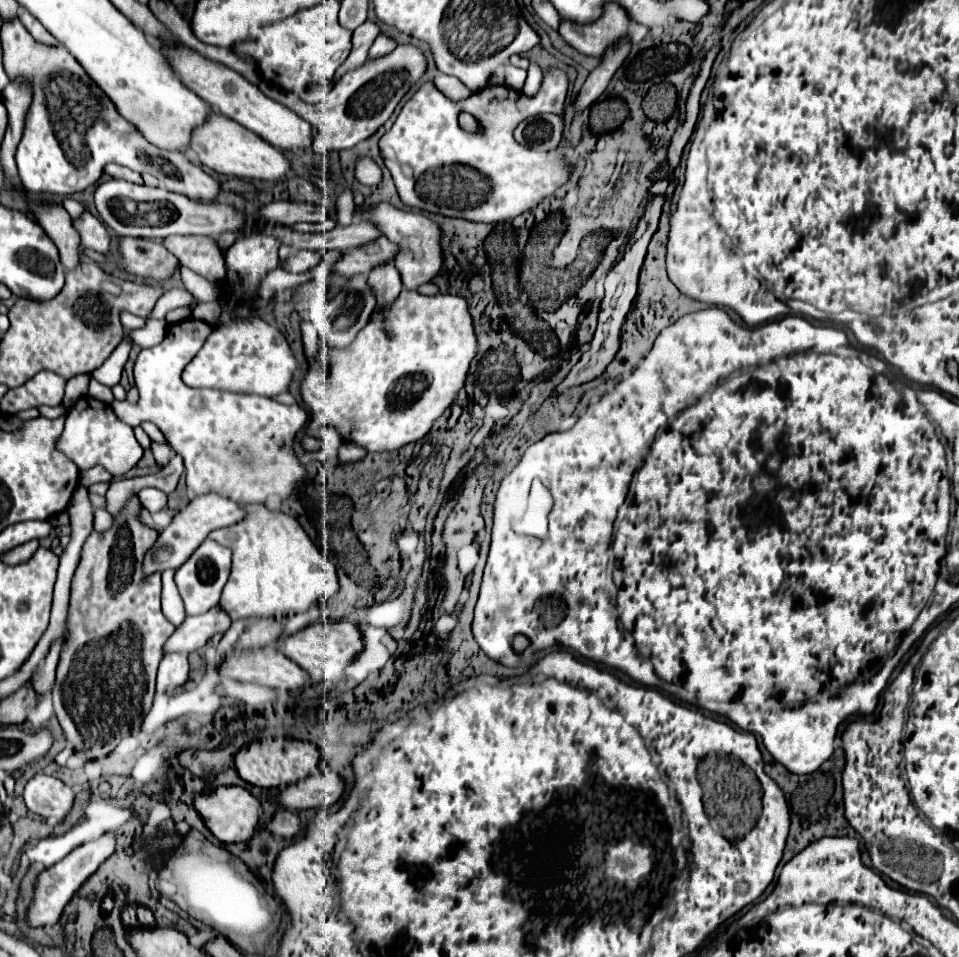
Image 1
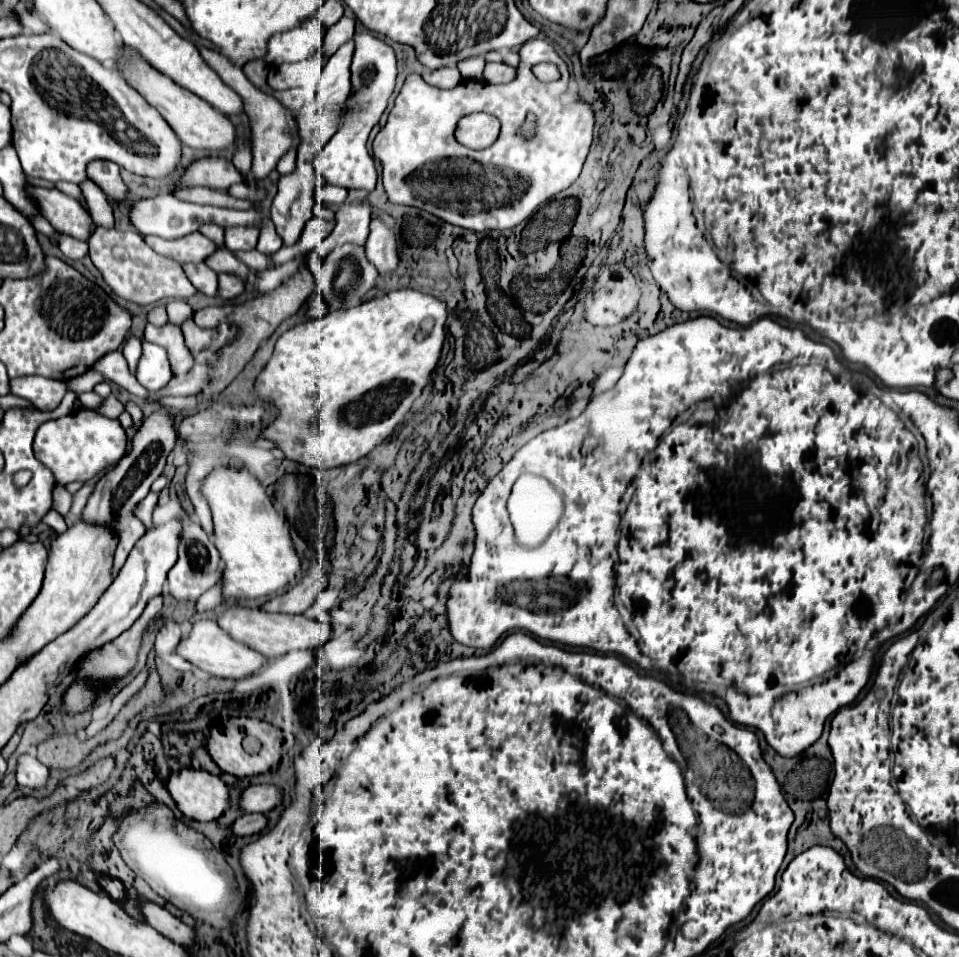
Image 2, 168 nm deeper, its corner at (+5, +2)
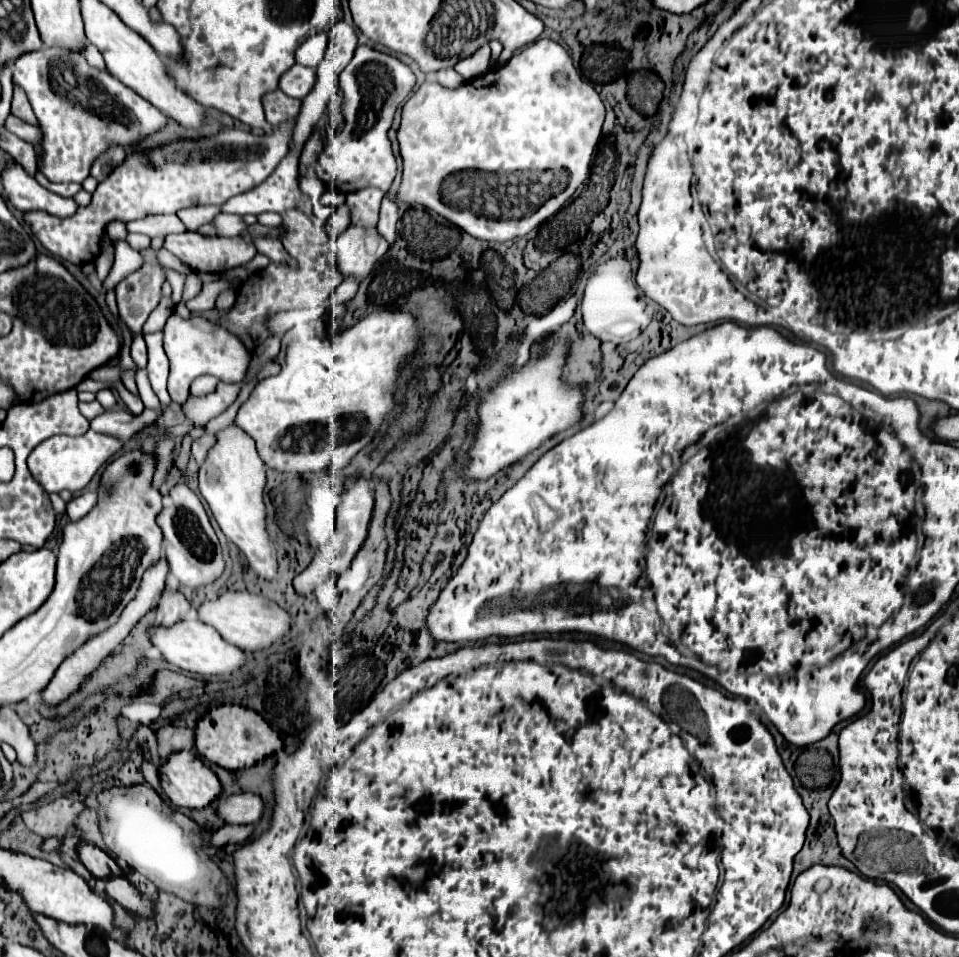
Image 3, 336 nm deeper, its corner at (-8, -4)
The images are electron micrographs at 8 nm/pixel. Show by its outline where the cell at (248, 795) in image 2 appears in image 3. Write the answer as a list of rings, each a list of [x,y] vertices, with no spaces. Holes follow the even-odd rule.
[[[243,792],[229,796],[227,802],[219,808],[219,816],[227,824],[257,824],[263,816],[265,802],[259,794]]]

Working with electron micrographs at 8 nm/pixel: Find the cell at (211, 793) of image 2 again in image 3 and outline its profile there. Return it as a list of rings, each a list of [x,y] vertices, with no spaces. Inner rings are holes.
[[[193,752],[171,754],[169,760],[159,768],[159,774],[161,774],[163,792],[169,796],[169,800],[175,806],[181,806],[181,808],[201,810],[201,808],[207,808],[209,804],[213,804],[223,794],[223,786],[221,786],[219,778],[215,776],[215,772],[209,766],[205,766],[205,762],[201,762],[201,758]]]

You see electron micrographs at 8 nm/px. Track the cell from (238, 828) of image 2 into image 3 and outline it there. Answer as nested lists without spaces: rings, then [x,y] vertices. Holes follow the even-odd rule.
[[[225,824],[211,836],[213,846],[227,846],[227,844],[243,844],[253,834],[253,826],[231,826]]]

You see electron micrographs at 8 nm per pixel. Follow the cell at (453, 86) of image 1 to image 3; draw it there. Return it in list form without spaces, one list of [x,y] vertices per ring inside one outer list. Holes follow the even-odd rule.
[[[439,70],[437,74],[435,74],[435,78],[437,78],[437,82],[441,84],[441,86],[445,86],[445,88],[459,88],[461,84],[465,84],[465,80],[459,76],[459,72],[455,72],[455,70]]]

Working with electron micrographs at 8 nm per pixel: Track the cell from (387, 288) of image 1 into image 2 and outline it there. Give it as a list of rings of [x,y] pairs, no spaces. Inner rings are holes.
[[[376,214],[370,220],[370,234],[366,242],[366,256],[380,272],[390,272],[398,266],[398,254],[396,254],[396,238],[394,232],[384,226]]]

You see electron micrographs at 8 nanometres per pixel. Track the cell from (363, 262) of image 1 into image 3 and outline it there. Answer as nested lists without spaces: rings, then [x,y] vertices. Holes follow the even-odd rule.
[[[363,188],[347,194],[351,224],[359,228],[377,228],[383,196],[385,192],[381,192],[379,188]]]

